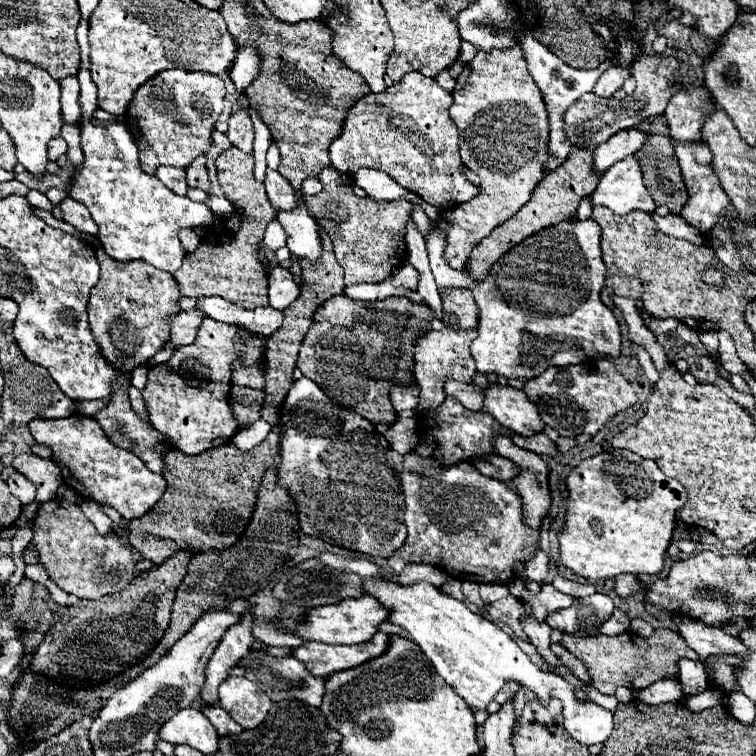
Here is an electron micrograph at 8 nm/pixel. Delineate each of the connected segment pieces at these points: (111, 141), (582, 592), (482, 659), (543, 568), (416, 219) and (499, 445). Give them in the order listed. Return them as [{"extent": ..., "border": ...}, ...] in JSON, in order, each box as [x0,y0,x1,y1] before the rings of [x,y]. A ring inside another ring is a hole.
[{"extent":[60,60,214,274],"border":[[[82,60],[78,76],[62,78],[60,84],[64,122],[80,122],[82,110],[84,164],[80,170],[74,172],[72,190],[68,192],[68,196],[82,202],[90,210],[94,222],[100,228],[98,240],[108,256],[112,256],[114,260],[144,260],[160,270],[174,274],[182,266],[184,258],[184,248],[180,244],[178,232],[182,228],[210,226],[214,214],[208,210],[206,204],[198,204],[186,196],[178,196],[156,176],[146,174],[140,168],[136,142],[132,140],[132,134],[124,124],[92,124],[92,114],[96,110],[96,84],[92,84],[90,80],[90,60]]]},{"extent":[552,574,596,598],"border":[[[556,574],[556,576],[554,576],[552,584],[554,584],[560,592],[566,592],[566,594],[574,596],[574,598],[582,598],[596,593],[596,586],[593,584],[580,584],[580,582],[572,582],[572,580],[562,578],[560,574]]]},{"extent":[314,552,612,746],"border":[[[320,552],[314,558],[328,564],[336,572],[360,574],[360,578],[364,580],[364,594],[384,604],[384,608],[388,610],[388,622],[394,622],[408,630],[412,640],[432,660],[436,672],[444,676],[444,680],[448,680],[448,684],[462,696],[468,708],[486,710],[486,706],[508,682],[518,682],[520,686],[532,690],[538,700],[558,698],[564,704],[564,728],[576,742],[584,746],[602,744],[612,734],[610,710],[594,702],[578,700],[574,688],[564,678],[540,670],[502,628],[498,628],[484,616],[470,612],[464,602],[444,594],[428,582],[414,582],[410,586],[402,586],[392,580],[392,574],[384,572],[382,566],[368,558],[344,558],[330,552]]]},{"extent":[526,550,550,584],"border":[[[538,550],[536,556],[528,562],[526,576],[528,576],[528,580],[544,584],[546,578],[548,578],[548,570],[550,570],[550,558],[542,550]]]},{"extent":[412,208,430,238],"border":[[[414,208],[414,212],[412,212],[412,222],[416,224],[416,228],[420,230],[420,234],[422,234],[424,238],[430,234],[430,220],[428,220],[428,216],[424,214],[424,210]]]},{"extent":[492,432,550,528],"border":[[[494,432],[492,438],[496,454],[516,462],[520,468],[518,476],[512,478],[512,486],[522,498],[526,522],[538,528],[550,510],[550,490],[548,490],[548,464],[534,452],[518,448],[508,436]]]}]

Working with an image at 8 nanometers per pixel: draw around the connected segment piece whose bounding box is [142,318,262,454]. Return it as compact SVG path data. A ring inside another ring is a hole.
M204 318L196 340L190 346L180 346L176 348L176 352L172 354L172 358L166 364L156 364L150 368L148 372L148 384L144 388L144 402L146 402L146 410L148 416L152 420L152 426L160 432L164 432L178 450L182 450L184 454L200 454L208 448L216 448L222 444L228 444L232 434L236 434L238 422L232 416L230 404L228 404L228 392L230 392L230 368L232 362L238 354L244 354L248 364L256 364L262 358L262 344L260 340L238 340L236 336L236 326L228 326L222 322L216 322L212 318Z

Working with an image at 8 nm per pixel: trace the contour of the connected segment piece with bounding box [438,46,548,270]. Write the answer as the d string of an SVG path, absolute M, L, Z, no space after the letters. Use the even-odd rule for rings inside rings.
M512 46L508 50L496 52L478 52L472 62L468 62L460 76L456 78L456 86L452 90L454 104L450 108L450 116L460 130L460 156L462 162L480 176L480 192L476 198L456 204L454 208L444 208L438 214L438 228L446 234L446 250L444 258L454 270L466 268L468 256L472 248L492 232L498 224L516 214L532 196L534 188L544 176L544 164L548 160L548 112L544 108L544 100L540 96L540 88L532 80L522 50Z

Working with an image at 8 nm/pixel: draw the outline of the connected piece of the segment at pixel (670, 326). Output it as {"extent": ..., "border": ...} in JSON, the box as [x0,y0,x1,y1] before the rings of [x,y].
{"extent":[635,300,680,336],"border":[[[636,300],[635,304],[644,322],[646,323],[648,328],[652,330],[654,334],[656,334],[656,336],[658,336],[658,334],[664,334],[664,332],[674,332],[674,330],[678,328],[680,320],[676,320],[676,318],[667,319],[652,318],[651,316],[648,316],[646,312],[644,312],[644,308],[640,300]]]}

